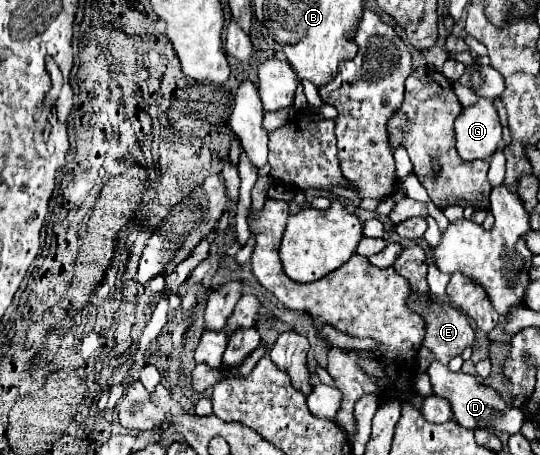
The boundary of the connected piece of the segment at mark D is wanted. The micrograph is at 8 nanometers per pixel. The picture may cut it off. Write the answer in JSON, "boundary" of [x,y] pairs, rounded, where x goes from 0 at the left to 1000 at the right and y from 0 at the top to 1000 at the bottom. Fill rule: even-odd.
{"boundary":[[[800,796],[793,807],[791,820],[796,829],[800,862],[807,870],[819,870],[826,879],[833,879],[837,905],[841,905],[841,927],[848,927],[859,941],[900,941],[900,945],[926,945],[937,954],[956,954],[963,949],[967,932],[970,932],[970,914],[959,897],[948,897],[941,884],[933,884],[922,862],[915,862],[911,853],[900,853],[893,844],[885,844],[881,826],[859,822],[859,818],[837,818],[830,804],[815,800],[815,796]]]}

